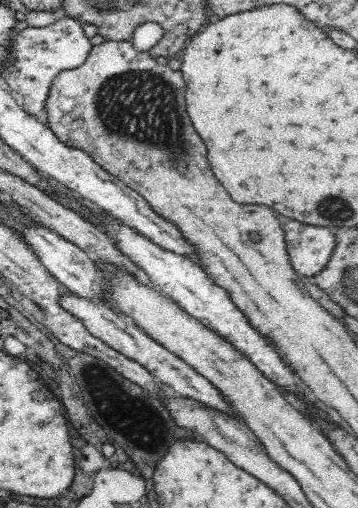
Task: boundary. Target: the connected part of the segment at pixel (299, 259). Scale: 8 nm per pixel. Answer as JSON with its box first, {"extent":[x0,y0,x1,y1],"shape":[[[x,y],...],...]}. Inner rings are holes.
{"extent":[282,219,336,279],"shape":[[[294,219],[282,221],[286,251],[293,269],[306,279],[312,278],[328,264],[336,240],[331,228],[304,225]]]}

